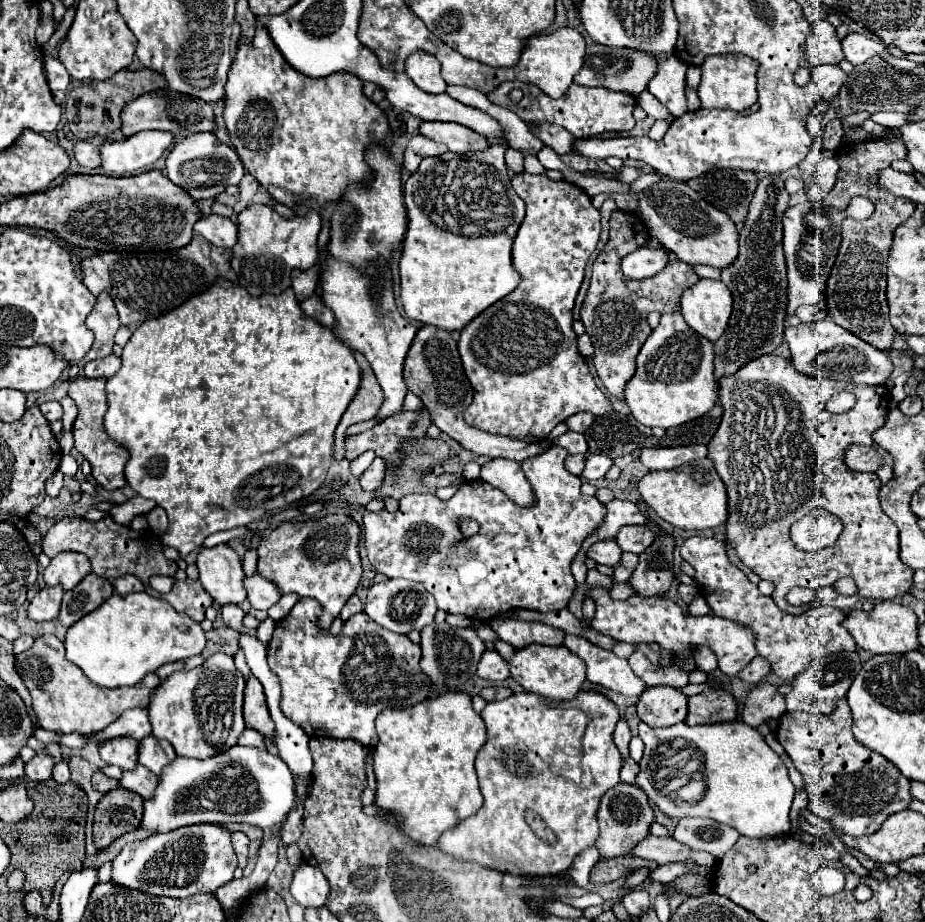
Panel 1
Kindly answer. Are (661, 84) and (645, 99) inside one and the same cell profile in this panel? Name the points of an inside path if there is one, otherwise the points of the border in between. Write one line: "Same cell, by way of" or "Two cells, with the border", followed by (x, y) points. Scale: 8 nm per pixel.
Two cells, with the border (648, 90), (663, 105), (665, 105), (667, 109), (669, 109), (669, 111), (674, 115), (674, 118)

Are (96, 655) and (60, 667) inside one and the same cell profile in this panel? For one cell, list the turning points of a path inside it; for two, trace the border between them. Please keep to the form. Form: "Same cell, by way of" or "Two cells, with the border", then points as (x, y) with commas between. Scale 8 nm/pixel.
Two cells, with the border (64, 640), (67, 659), (71, 663), (78, 665), (89, 678), (89, 681), (99, 687), (114, 689), (117, 687), (133, 686), (142, 681), (147, 675)

